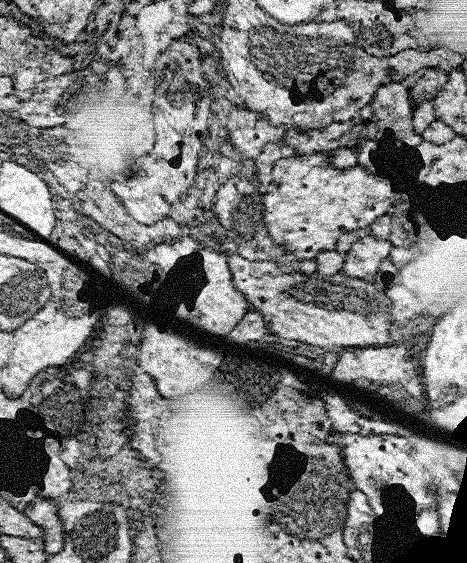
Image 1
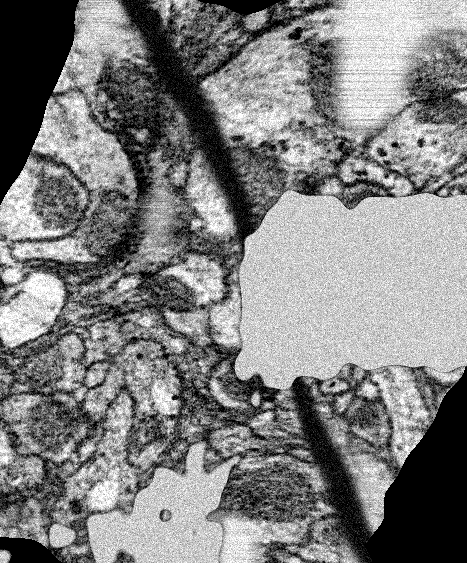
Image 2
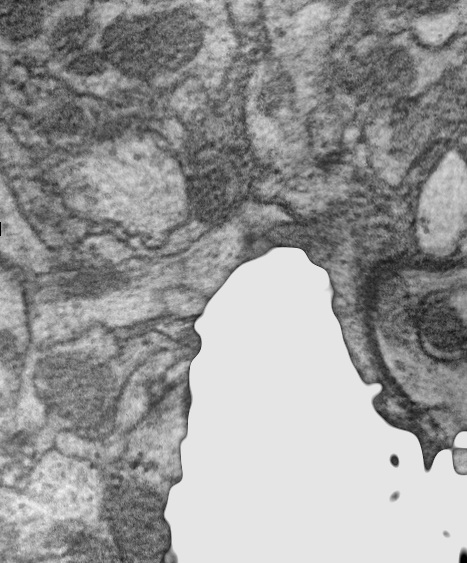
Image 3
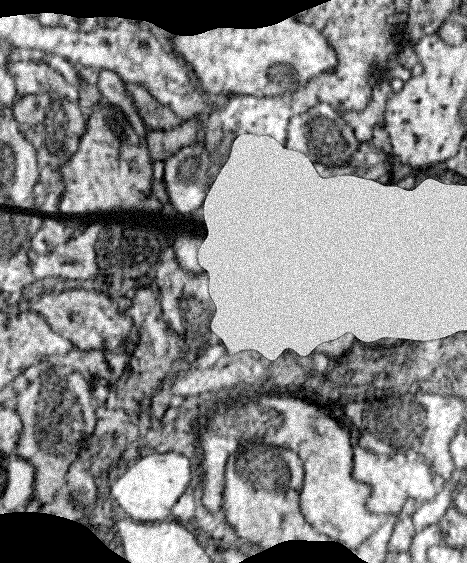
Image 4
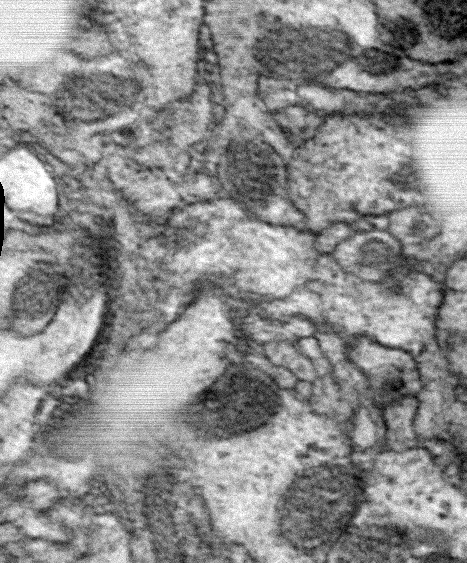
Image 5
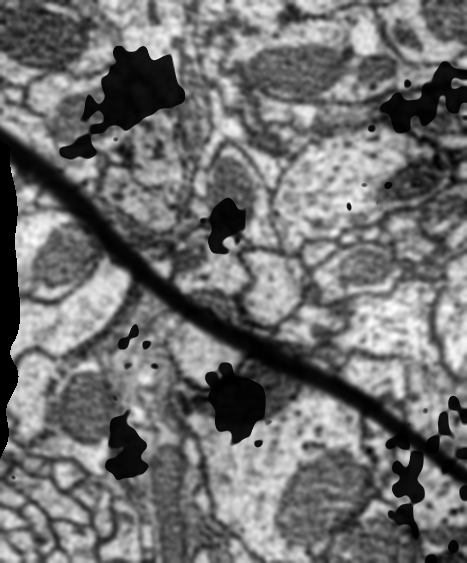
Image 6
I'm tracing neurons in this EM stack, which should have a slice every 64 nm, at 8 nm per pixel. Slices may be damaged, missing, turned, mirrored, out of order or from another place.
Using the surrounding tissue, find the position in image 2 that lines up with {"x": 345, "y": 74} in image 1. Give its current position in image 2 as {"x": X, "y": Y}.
{"x": 309, "y": 493}

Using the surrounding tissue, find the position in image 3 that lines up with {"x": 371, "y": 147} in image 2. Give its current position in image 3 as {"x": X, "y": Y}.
{"x": 110, "y": 477}

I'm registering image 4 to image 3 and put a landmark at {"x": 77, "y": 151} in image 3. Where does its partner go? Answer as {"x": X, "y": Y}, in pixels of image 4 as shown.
{"x": 85, "y": 148}

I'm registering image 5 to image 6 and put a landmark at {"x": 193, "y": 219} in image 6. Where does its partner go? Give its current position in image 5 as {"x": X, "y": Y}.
{"x": 197, "y": 197}

